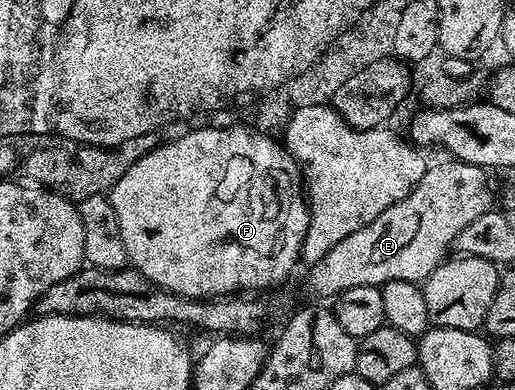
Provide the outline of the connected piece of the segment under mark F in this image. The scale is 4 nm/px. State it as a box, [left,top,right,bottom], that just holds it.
[109,124,311,298]

